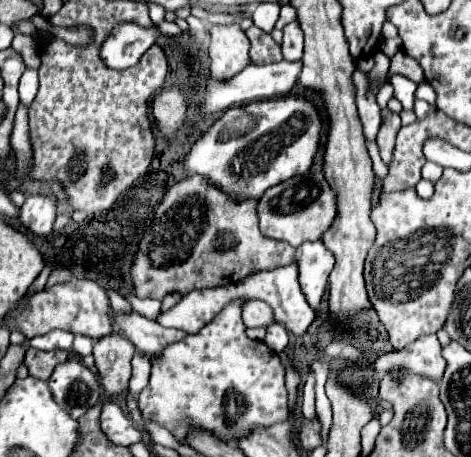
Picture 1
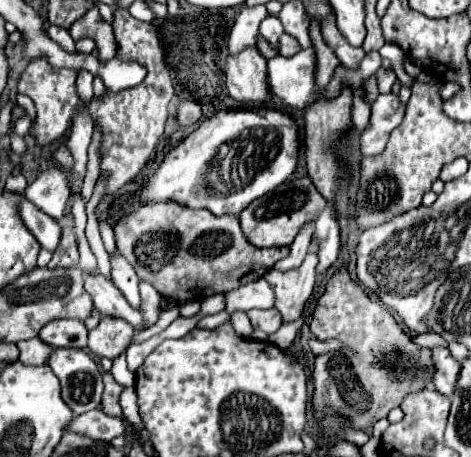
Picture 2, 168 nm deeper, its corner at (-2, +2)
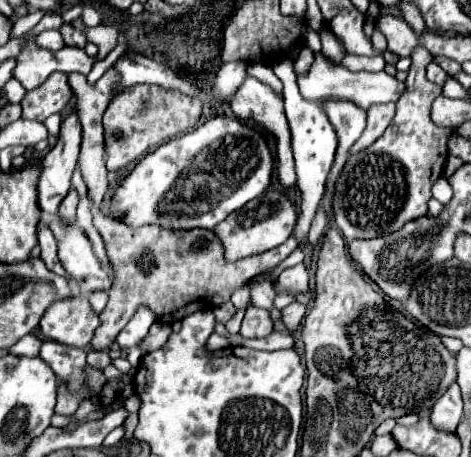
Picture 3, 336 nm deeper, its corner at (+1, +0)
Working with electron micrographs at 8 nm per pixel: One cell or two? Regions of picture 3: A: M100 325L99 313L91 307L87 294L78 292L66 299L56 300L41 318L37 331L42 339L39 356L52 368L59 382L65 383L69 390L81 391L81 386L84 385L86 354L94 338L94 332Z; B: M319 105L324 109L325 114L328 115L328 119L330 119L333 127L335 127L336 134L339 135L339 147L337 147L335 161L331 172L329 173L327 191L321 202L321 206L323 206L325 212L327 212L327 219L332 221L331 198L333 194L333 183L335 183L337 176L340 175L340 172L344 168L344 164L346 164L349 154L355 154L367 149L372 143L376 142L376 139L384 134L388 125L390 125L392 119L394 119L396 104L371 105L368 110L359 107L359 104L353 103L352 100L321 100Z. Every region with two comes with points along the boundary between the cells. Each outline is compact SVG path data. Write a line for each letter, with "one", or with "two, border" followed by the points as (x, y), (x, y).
A: two, border (42, 339), (51, 339), (69, 346), (87, 349)
B: two, border (367, 110), (363, 131), (349, 147), (349, 153)

